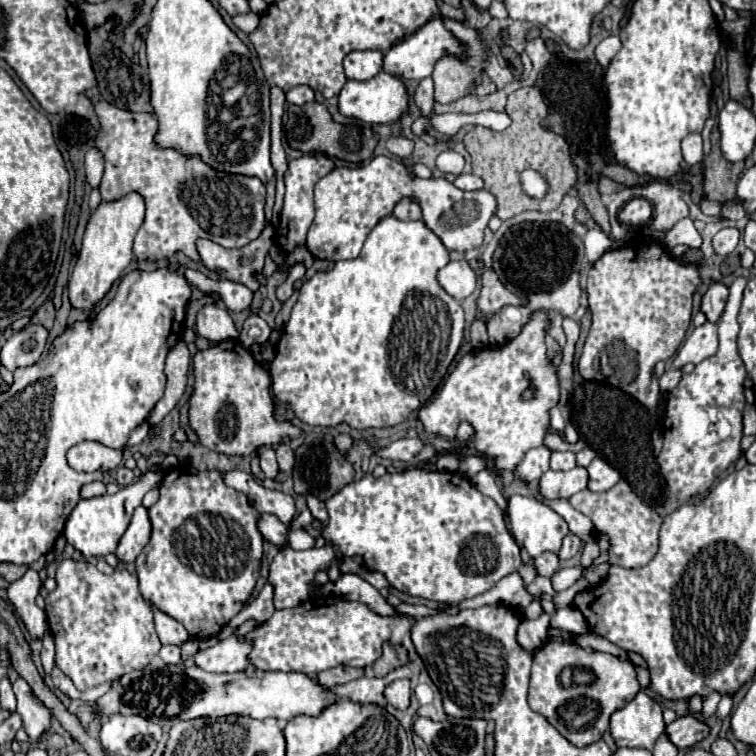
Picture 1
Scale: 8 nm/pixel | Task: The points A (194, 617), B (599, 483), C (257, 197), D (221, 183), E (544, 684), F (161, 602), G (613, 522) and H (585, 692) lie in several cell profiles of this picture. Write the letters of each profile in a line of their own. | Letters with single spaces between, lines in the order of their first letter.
A F
B
C D
E H
G

